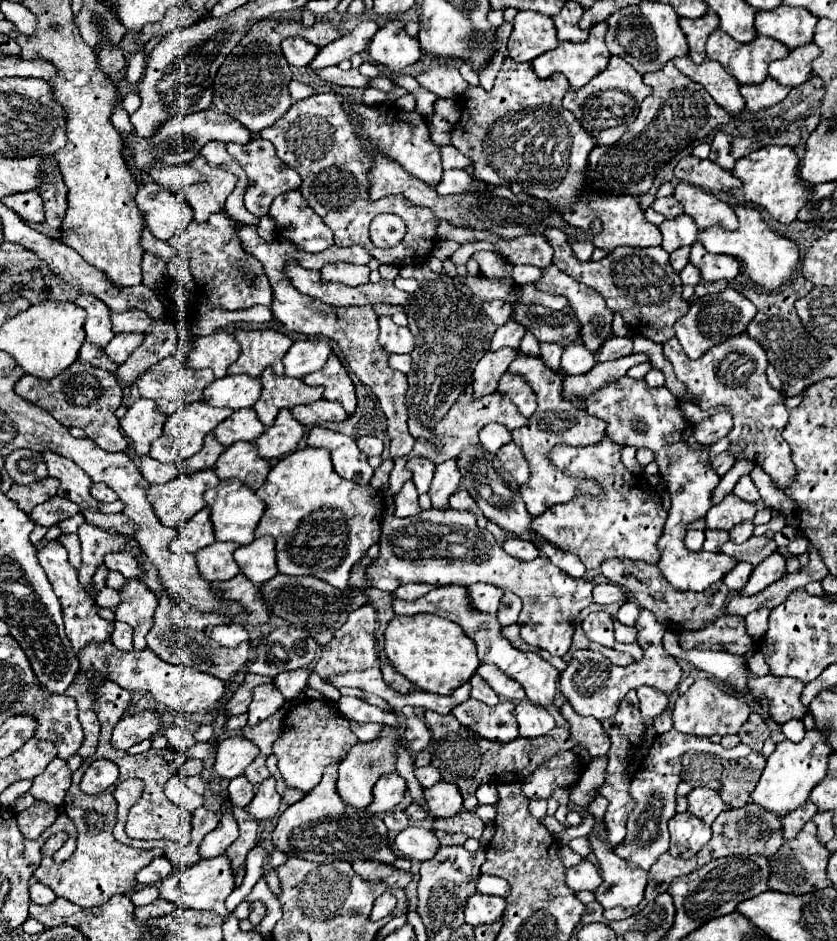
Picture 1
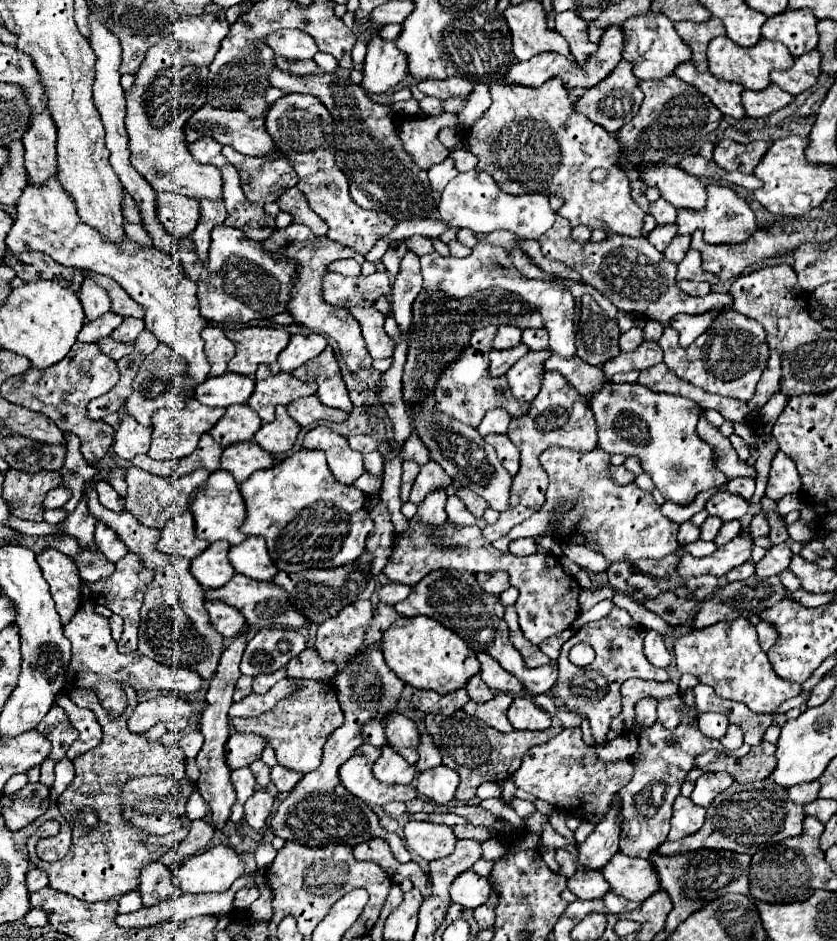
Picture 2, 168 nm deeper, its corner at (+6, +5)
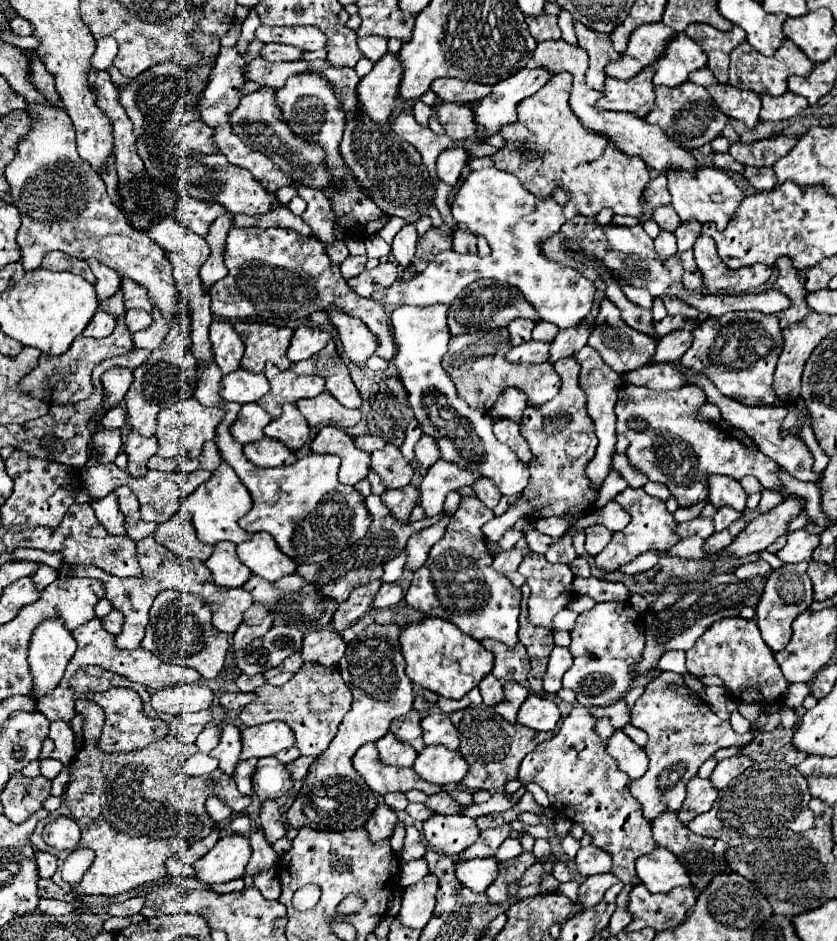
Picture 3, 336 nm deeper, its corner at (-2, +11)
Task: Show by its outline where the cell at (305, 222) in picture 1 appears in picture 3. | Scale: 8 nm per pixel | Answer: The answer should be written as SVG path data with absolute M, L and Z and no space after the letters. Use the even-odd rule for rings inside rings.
M298 185L298 195L308 203L306 211L302 213L302 219L310 225L312 235L324 243L334 241L334 221L336 219L334 219L326 193L322 189Z

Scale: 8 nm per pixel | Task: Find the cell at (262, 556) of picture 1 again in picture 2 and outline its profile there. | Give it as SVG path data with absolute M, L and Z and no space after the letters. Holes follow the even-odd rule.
M246 537L240 545L230 547L228 559L236 573L242 573L254 581L272 581L278 573L268 555L264 537Z

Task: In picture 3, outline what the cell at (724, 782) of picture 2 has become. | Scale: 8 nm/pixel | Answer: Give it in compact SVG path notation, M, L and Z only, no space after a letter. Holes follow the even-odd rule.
M736 755L736 757L730 757L730 759L724 759L716 765L710 781L712 781L712 787L716 791L724 789L734 777L738 777L740 773L744 773L748 767L752 765L752 759L748 757L742 757L742 755Z

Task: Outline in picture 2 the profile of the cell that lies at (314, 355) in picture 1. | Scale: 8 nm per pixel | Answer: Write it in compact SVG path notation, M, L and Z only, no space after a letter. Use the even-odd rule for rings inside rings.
M296 333L290 337L290 343L288 347L280 353L280 367L282 371L290 373L294 371L296 367L304 365L306 361L318 357L326 347L326 339L322 335L316 335L316 333L308 333L308 335L302 335L302 333Z

